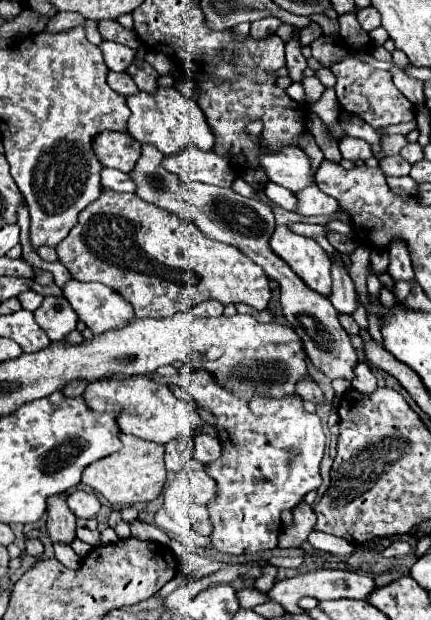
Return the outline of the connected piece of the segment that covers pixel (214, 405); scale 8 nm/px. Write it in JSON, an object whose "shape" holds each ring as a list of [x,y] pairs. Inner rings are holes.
{"shape":[[[193,371],[185,391],[195,397],[199,407],[209,409],[217,417],[215,427],[219,431],[219,441],[223,449],[223,455],[207,467],[207,473],[217,481],[219,487],[217,499],[207,505],[213,521],[213,547],[229,555],[245,555],[275,549],[277,537],[283,527],[281,511],[293,509],[309,491],[321,485],[319,463],[323,459],[325,449],[325,433],[321,419],[315,413],[307,413],[303,409],[303,399],[299,395],[285,397],[281,401],[263,399],[259,395],[253,395],[251,399],[241,399],[229,393],[227,389],[219,387],[213,375],[205,371]]]}

